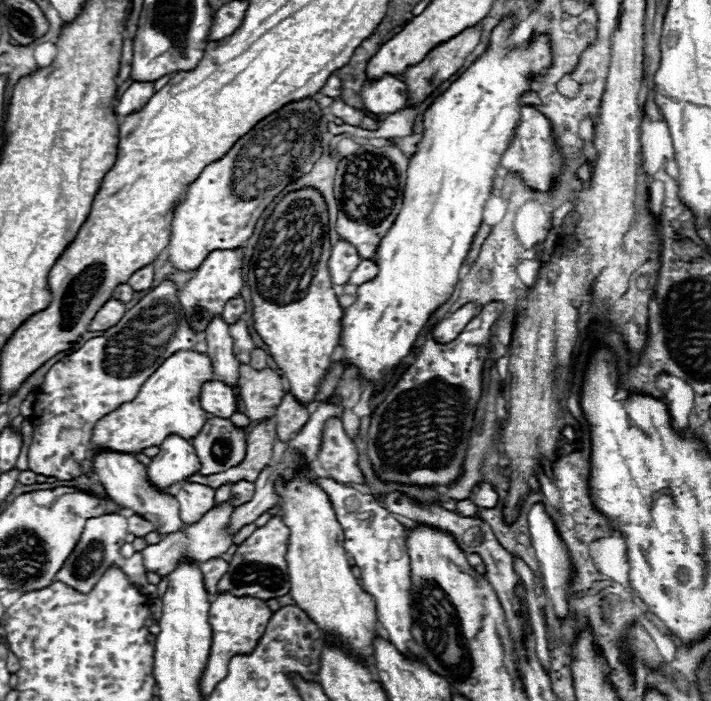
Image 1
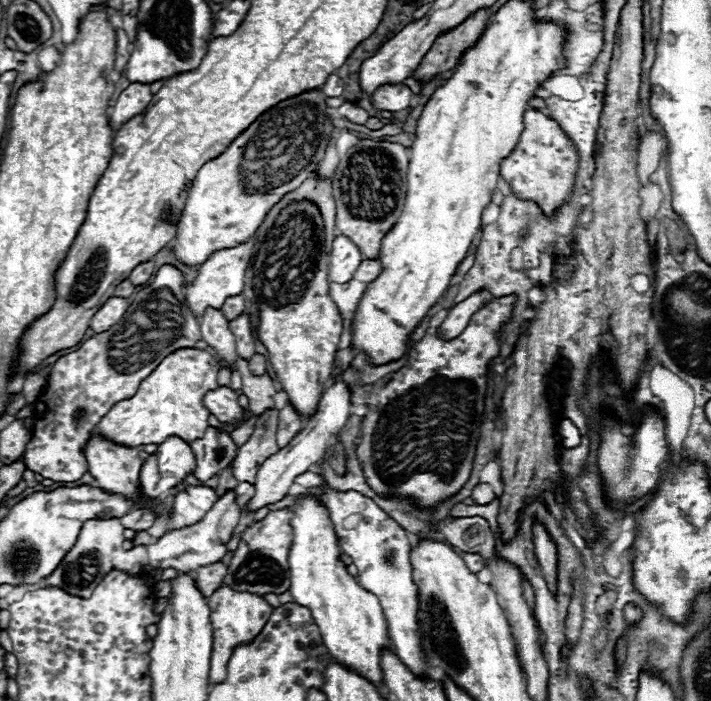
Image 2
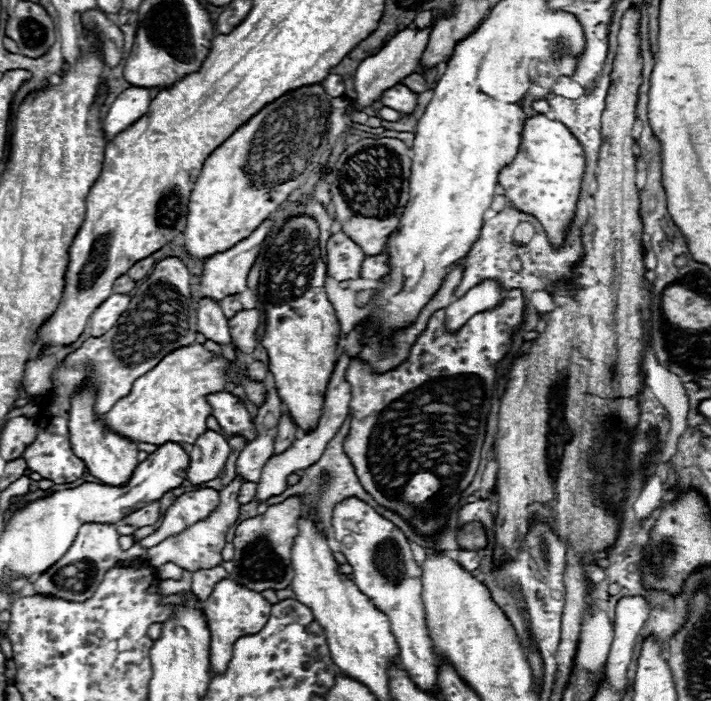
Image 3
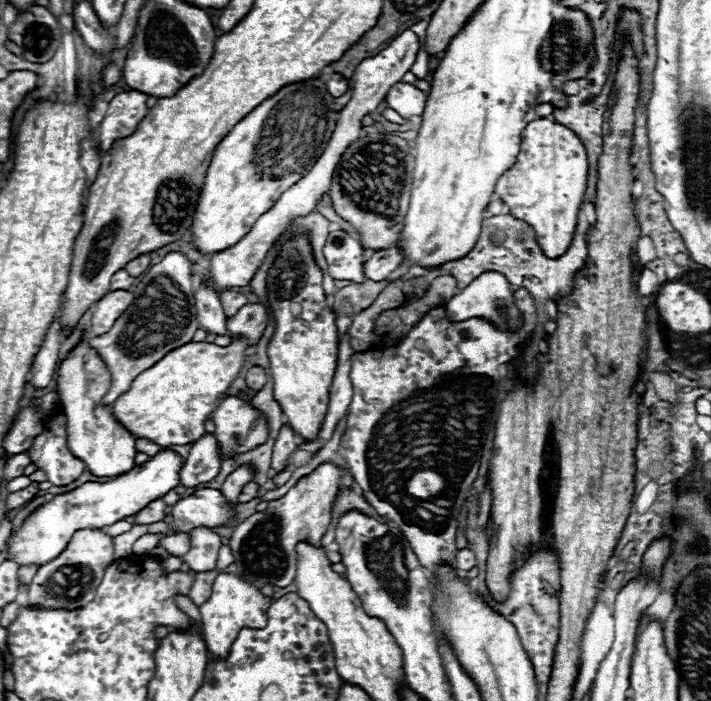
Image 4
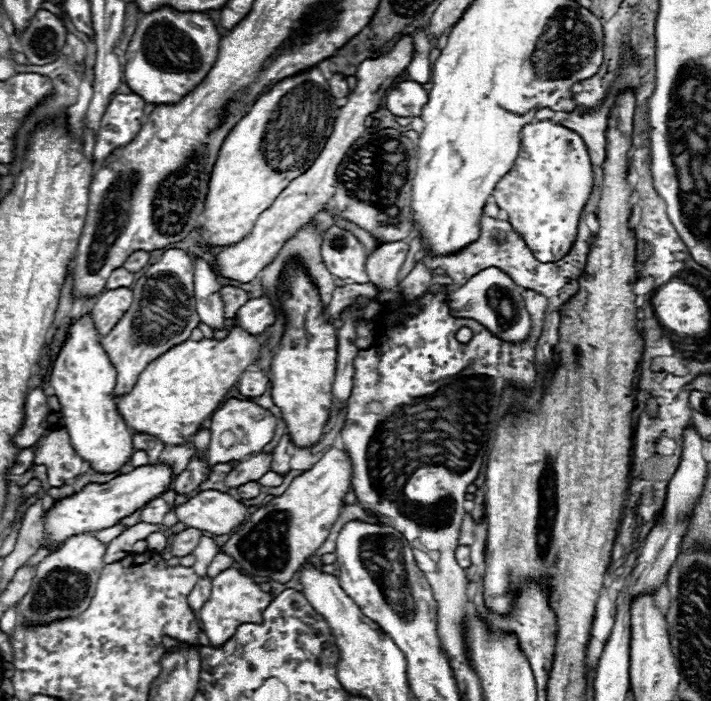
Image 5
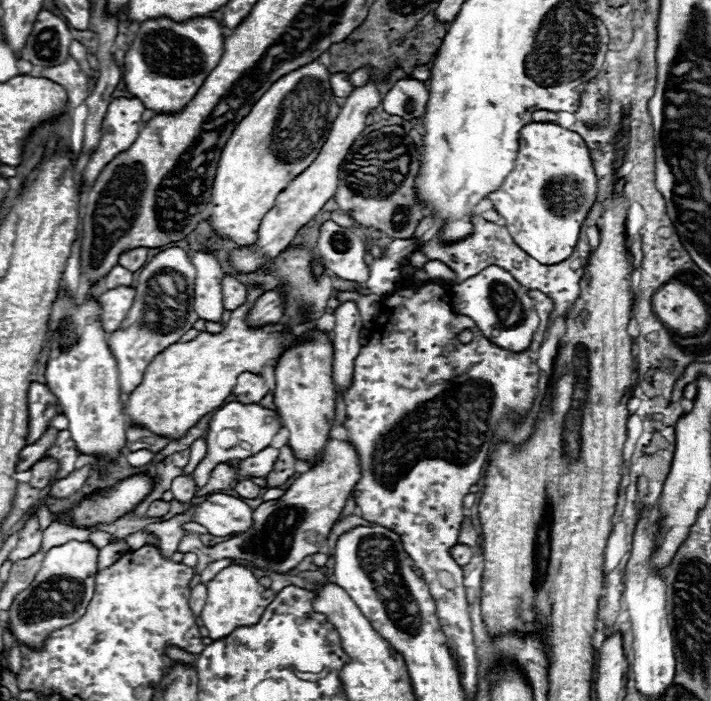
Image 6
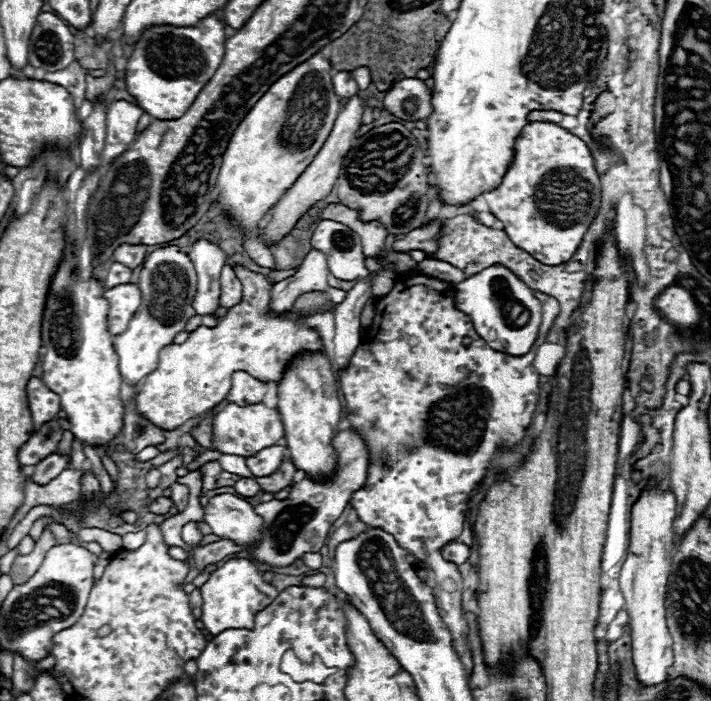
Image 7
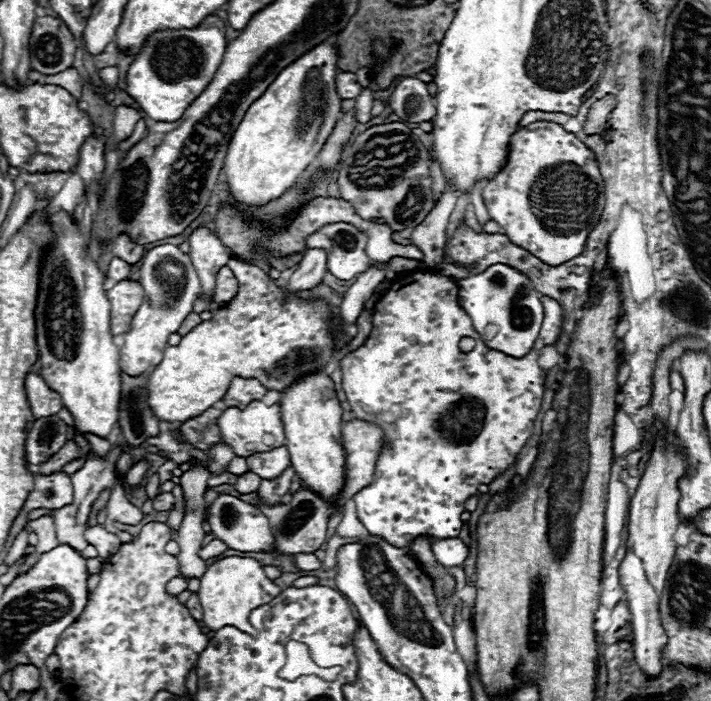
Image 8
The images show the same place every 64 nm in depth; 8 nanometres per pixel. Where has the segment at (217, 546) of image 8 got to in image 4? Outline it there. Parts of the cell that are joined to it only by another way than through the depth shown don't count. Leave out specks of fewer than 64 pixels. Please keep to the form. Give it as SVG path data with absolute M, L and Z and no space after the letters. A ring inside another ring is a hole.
M324 462L308 476L300 478L296 482L296 486L292 486L282 498L272 500L264 512L256 512L250 518L246 518L244 522L240 522L234 528L234 534L228 544L232 550L232 556L236 560L234 564L238 566L238 576L244 578L246 582L252 582L258 588L266 586L266 584L288 586L296 576L296 544L298 542L320 544L320 540L326 534L326 528L332 520L332 506L334 506L338 492L342 490L342 486L344 486L344 470L332 462ZM180 532L174 536L160 538L158 546L162 546L164 550L168 550L174 556L184 556L190 550L190 532Z

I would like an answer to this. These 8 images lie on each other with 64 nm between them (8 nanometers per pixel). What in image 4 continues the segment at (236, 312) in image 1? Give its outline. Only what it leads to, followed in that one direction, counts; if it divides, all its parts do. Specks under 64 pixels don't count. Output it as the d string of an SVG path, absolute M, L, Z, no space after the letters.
M224 290L222 294L220 294L220 300L222 300L222 308L224 308L224 314L230 318L230 316L234 316L248 300L246 300L246 296L244 294L240 294L240 292L236 292L236 290Z

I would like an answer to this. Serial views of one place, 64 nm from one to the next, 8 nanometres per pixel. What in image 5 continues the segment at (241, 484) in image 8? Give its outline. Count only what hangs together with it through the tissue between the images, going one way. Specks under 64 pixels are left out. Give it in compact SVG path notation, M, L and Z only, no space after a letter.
M246 482L238 488L240 498L256 498L260 494L260 484L258 482Z

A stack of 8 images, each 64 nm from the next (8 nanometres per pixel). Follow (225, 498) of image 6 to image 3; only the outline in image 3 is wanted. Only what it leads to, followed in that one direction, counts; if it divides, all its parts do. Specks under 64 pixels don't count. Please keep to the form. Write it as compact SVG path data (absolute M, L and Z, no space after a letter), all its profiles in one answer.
M198 488L194 492L186 492L178 496L176 502L168 508L162 526L154 534L142 538L136 544L148 550L166 538L184 532L188 526L206 520L218 508L218 504L220 504L220 492L214 488Z

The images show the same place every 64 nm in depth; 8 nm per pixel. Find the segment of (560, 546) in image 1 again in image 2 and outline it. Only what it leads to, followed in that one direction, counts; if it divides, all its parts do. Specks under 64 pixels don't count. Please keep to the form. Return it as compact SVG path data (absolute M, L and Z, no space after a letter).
M542 524L534 526L534 546L548 586L556 586L556 546Z

